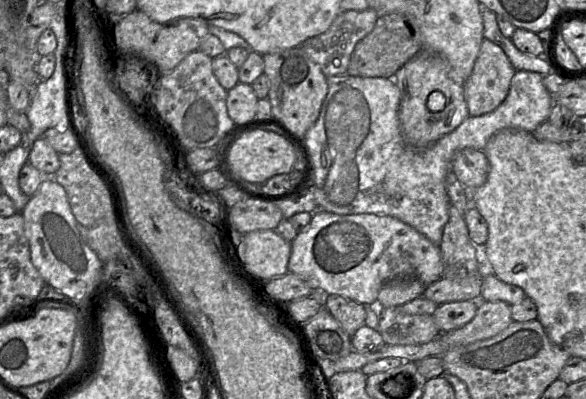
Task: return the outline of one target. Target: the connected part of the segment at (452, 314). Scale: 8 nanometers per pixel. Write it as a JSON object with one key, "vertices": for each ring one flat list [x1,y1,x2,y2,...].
{"vertices":[[463,300,438,305,432,314,440,332,449,332,468,323,476,314,478,301]]}

